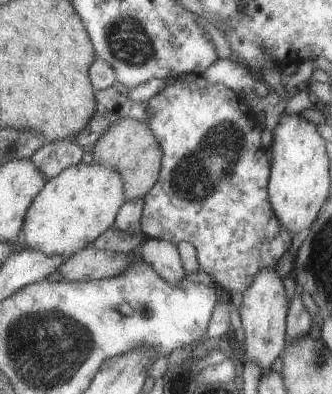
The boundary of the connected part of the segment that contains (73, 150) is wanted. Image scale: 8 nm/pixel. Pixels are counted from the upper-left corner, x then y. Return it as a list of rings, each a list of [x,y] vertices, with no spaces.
[[[65,138],[63,140],[48,141],[32,160],[48,175],[49,179],[57,177],[64,169],[81,162],[83,147],[77,142]]]

